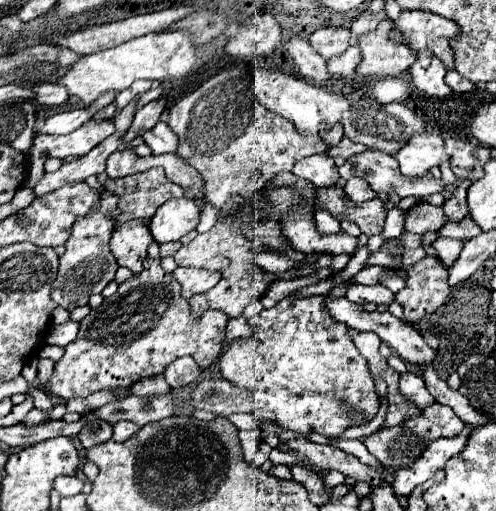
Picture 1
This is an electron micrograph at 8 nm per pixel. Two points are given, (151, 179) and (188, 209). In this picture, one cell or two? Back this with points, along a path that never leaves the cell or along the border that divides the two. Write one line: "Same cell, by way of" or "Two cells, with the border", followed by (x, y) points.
Two cells, with the border (148, 222), (154, 217), (154, 214), (156, 214), (162, 204), (165, 204), (172, 198), (184, 197), (188, 194)

